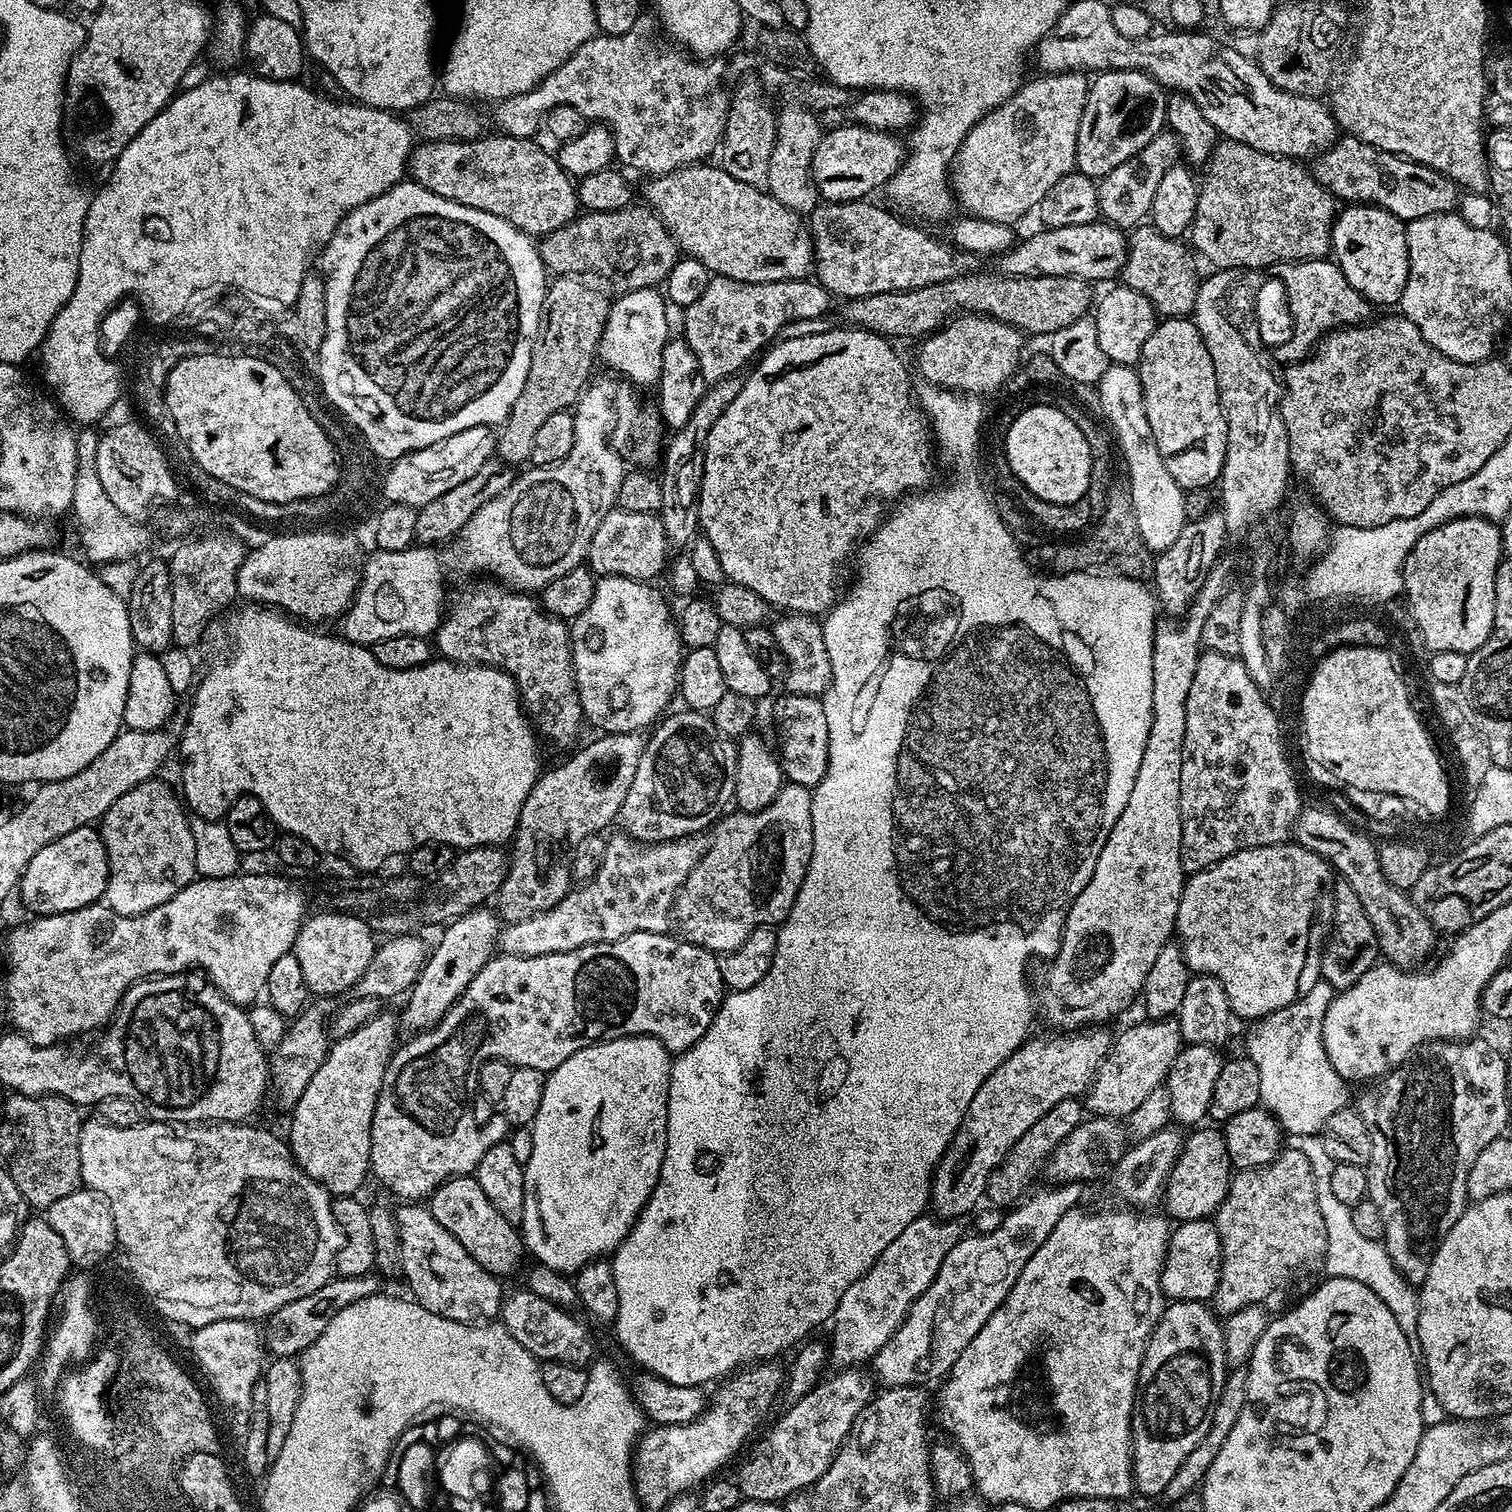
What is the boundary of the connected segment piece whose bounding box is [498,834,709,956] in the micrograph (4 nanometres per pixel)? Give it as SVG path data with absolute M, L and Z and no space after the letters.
M627 834L619 835L607 841L598 870L592 878L573 887L562 898L562 902L558 902L558 906L550 906L550 910L539 912L525 920L505 923L500 931L499 951L505 956L562 954L566 950L578 950L582 946L621 940L635 932L667 933L674 924L676 895L686 878L690 878L690 870L694 870L694 866L698 866L703 858L709 841L697 834L683 836L681 840L667 840L661 844L641 844Z

